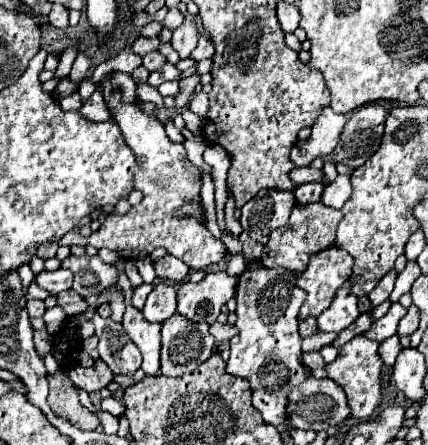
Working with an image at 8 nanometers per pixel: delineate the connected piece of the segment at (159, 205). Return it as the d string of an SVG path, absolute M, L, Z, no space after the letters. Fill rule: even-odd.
M105 77L101 85L113 119L121 127L127 145L137 157L139 175L135 175L135 189L143 193L143 199L141 203L133 205L125 215L107 213L101 227L89 237L83 237L77 229L71 229L67 235L63 235L63 239L59 239L59 245L93 245L97 249L107 247L119 257L133 261L149 257L149 253L157 247L165 247L167 253L179 257L191 269L205 269L227 259L227 247L223 245L223 241L209 233L203 221L195 217L177 217L177 211L179 207L183 207L185 201L199 203L201 199L201 171L191 165L185 147L181 143L173 143L167 137L165 127L155 117L145 115L135 103L121 103L119 93L111 89L109 77Z

